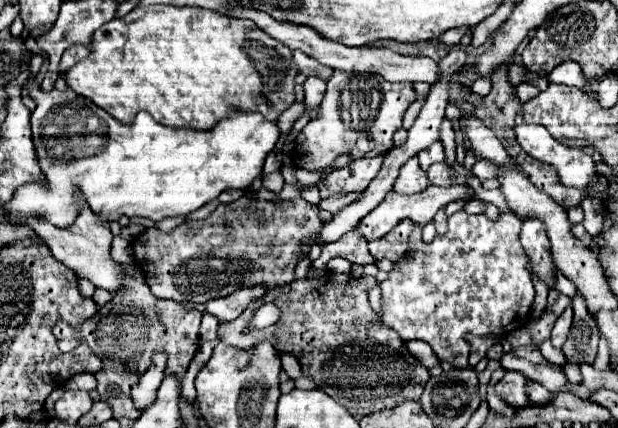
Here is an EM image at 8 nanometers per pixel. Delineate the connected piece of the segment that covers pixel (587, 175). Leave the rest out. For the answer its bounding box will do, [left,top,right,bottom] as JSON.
[514,123,598,191]

